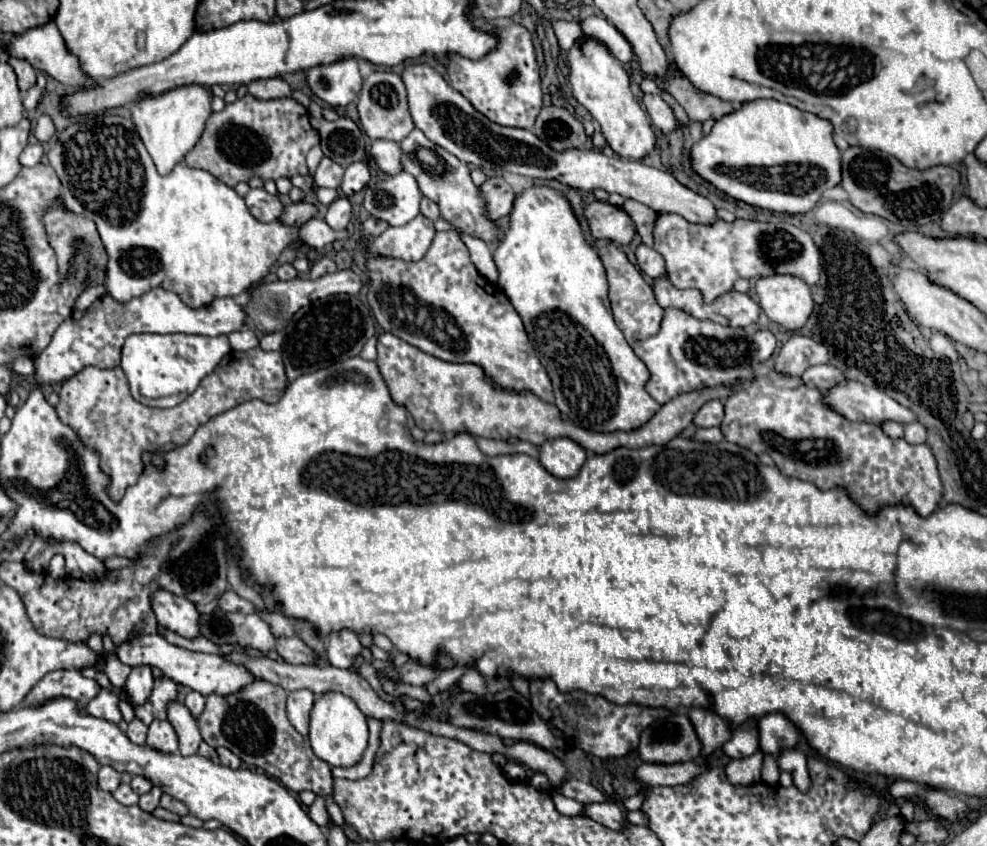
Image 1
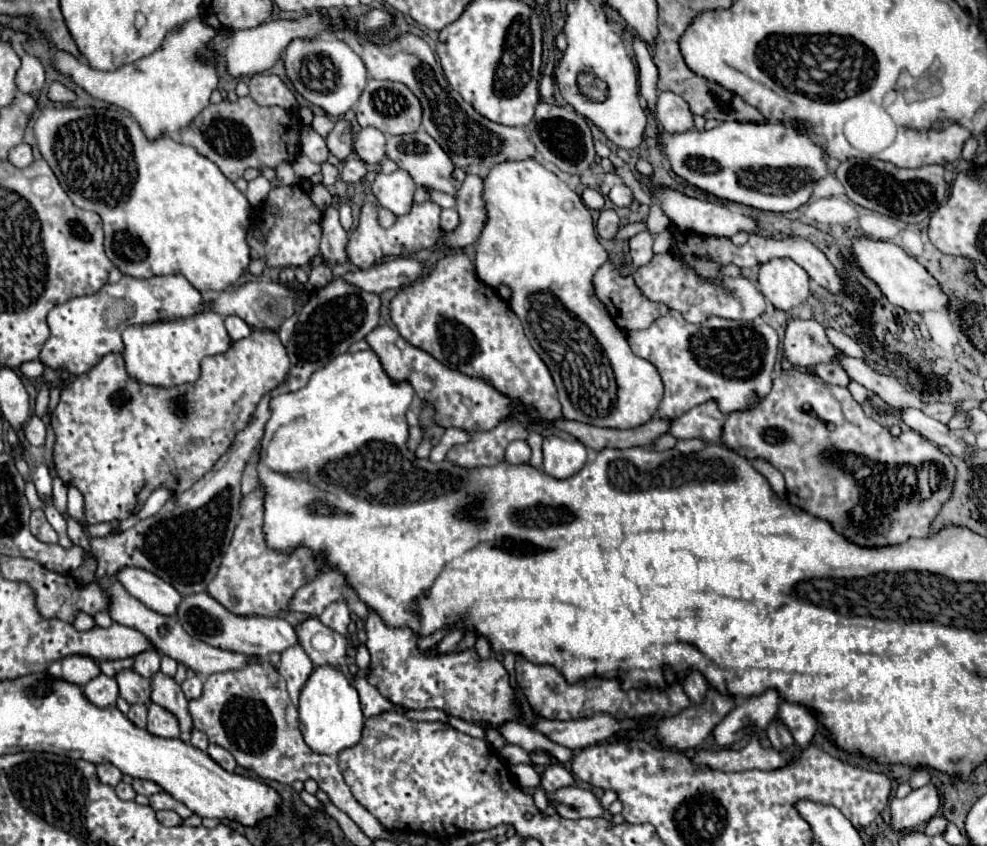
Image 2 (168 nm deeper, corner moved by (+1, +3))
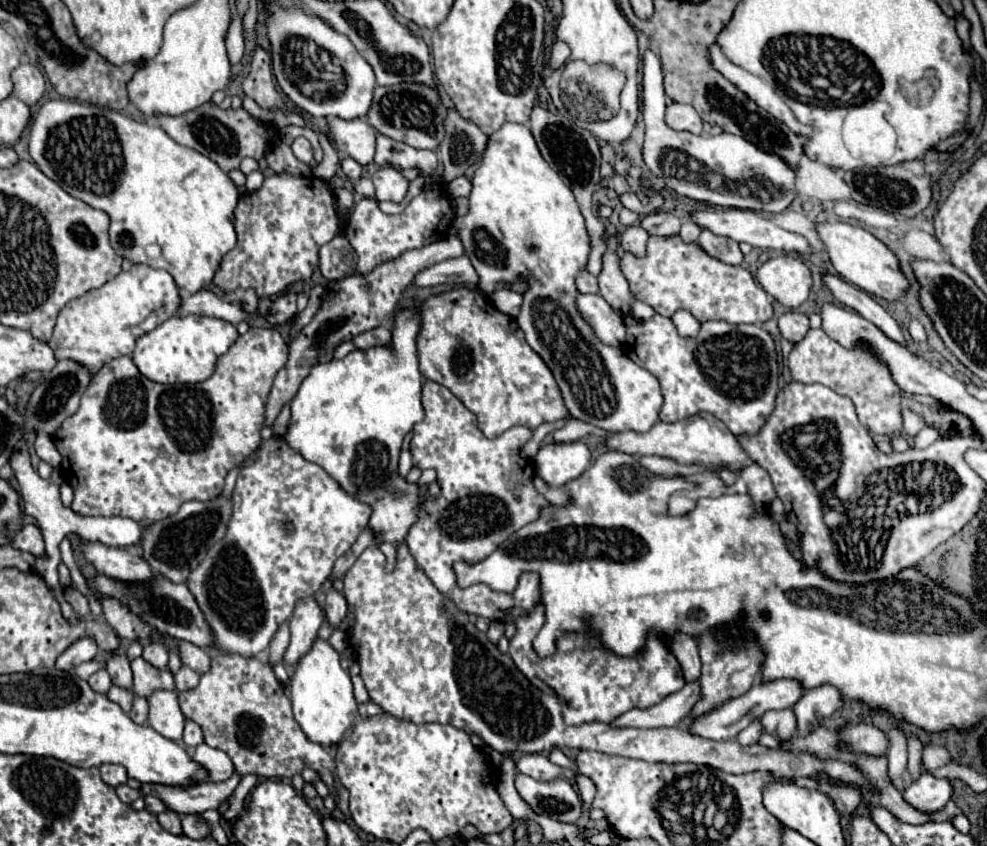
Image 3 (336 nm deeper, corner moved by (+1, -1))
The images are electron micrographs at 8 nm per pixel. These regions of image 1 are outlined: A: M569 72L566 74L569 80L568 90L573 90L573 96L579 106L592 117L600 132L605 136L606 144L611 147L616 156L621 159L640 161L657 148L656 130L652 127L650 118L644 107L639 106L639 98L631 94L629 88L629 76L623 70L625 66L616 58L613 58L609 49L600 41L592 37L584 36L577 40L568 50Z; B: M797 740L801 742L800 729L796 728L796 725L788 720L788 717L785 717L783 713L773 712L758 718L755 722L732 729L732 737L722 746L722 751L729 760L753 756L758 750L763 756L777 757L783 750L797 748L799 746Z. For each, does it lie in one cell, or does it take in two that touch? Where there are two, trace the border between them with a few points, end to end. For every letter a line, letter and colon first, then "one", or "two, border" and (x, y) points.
A: one
B: two, border (755, 722), (757, 736), (759, 749)

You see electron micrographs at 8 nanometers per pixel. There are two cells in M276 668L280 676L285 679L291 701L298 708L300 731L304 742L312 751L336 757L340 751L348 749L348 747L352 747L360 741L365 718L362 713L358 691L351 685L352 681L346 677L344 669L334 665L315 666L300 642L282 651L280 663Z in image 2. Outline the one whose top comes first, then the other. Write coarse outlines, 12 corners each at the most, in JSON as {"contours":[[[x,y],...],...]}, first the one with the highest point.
{"contours":[[[300,642],[282,651],[276,668],[293,704],[312,664]],[[315,666],[296,706],[312,751],[336,757],[360,741],[358,691]]]}

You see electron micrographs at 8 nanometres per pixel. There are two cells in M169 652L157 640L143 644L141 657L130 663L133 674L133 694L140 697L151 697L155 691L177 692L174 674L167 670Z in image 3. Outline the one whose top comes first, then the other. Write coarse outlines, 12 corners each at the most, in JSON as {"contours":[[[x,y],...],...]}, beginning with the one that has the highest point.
{"contours":[[[157,640],[143,644],[141,657],[156,669],[167,670],[169,654]],[[137,657],[130,663],[133,694],[177,692],[174,674]]]}

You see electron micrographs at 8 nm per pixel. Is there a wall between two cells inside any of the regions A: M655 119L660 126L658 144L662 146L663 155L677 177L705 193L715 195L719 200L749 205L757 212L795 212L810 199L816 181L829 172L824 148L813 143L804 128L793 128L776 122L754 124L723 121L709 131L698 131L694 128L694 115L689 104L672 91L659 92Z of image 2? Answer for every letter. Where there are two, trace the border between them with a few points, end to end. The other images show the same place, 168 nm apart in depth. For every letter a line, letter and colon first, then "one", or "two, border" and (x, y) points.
A: two, border (660, 128), (670, 132), (694, 130)

